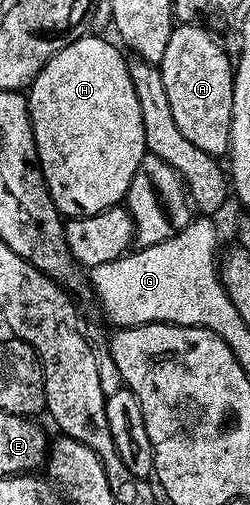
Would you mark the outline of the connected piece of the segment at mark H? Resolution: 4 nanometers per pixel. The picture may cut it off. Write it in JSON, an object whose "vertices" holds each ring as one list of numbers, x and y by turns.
{"vertices":[[87,33,80,41,57,51,28,89,34,150,38,153,42,180,59,215,78,217,83,213,101,213,108,205,121,204,122,194,129,192,130,177,138,167,139,158,147,154,144,121,138,116,138,98,130,90,130,74,121,53,114,51,112,44,98,43,93,33]]}

